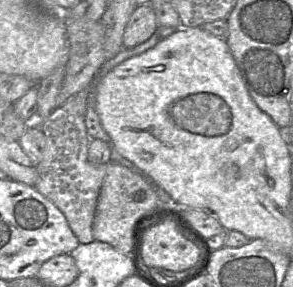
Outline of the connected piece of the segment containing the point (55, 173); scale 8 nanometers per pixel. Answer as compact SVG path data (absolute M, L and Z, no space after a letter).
M88 88L74 94L38 125L46 144L42 161L36 165L38 179L34 185L39 193L52 201L64 214L80 244L94 241L93 219L107 169L107 164L94 165L88 160L90 137L85 124L88 94Z

